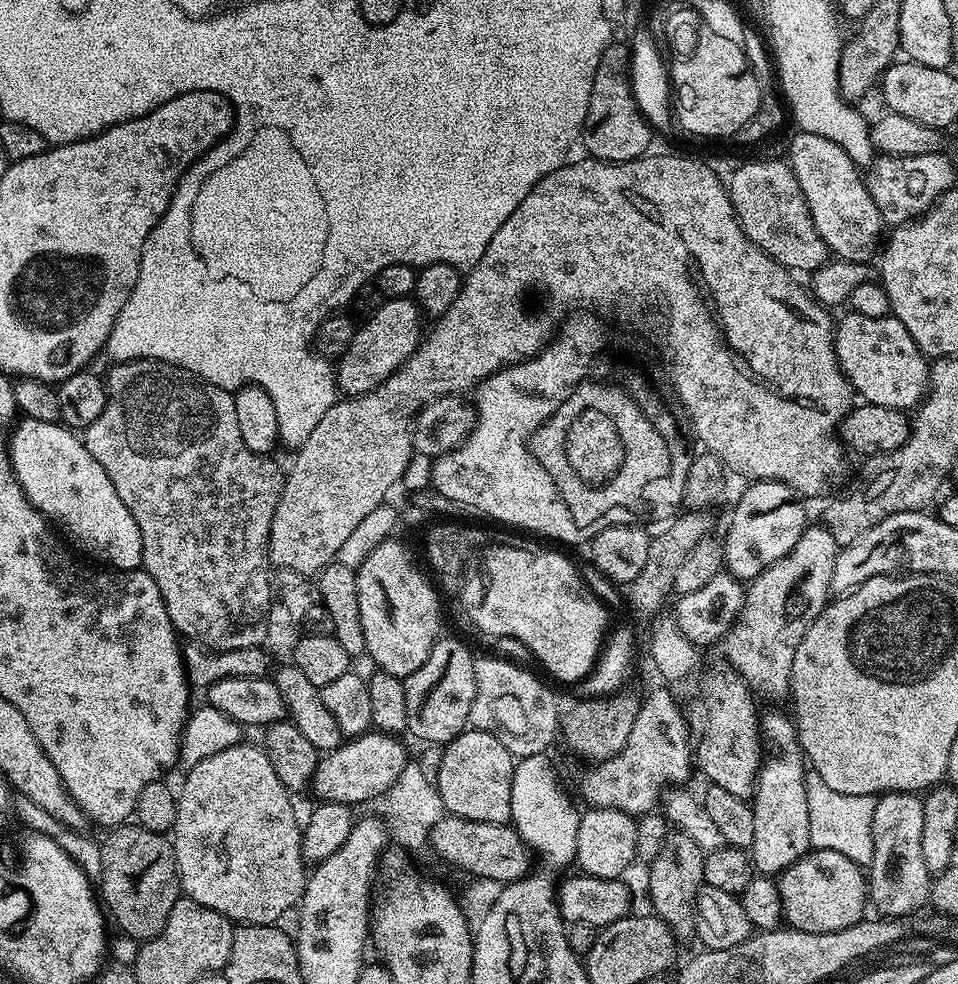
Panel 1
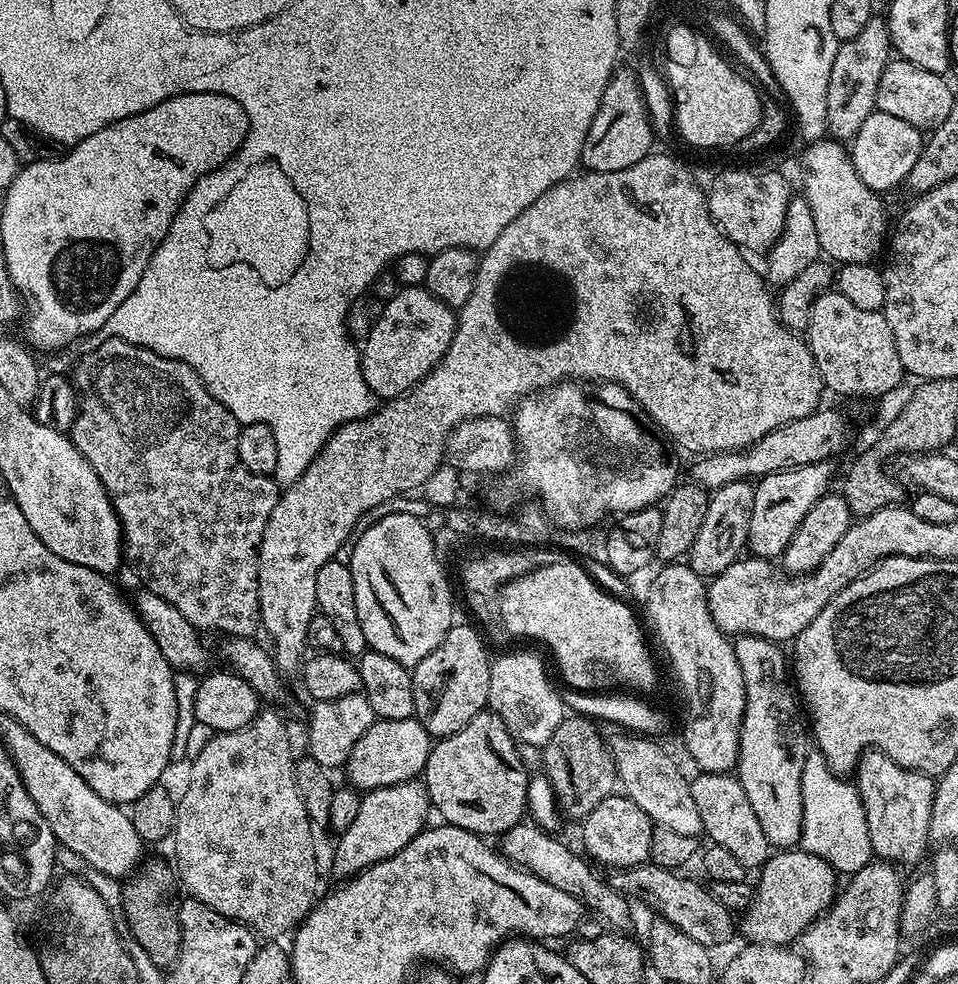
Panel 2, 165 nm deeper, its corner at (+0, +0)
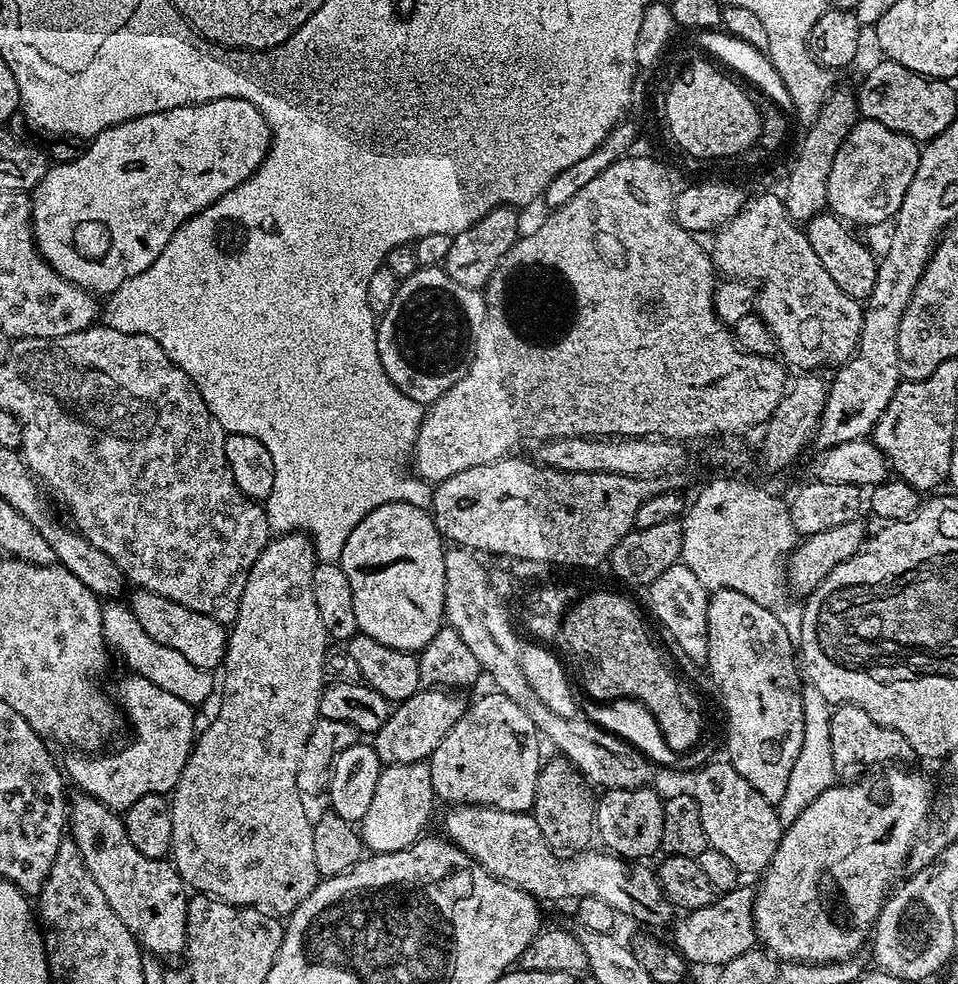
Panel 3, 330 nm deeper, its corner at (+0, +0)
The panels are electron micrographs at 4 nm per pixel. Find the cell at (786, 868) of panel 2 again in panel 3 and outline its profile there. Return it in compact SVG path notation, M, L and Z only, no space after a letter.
M747 886L717 895L716 901L710 906L702 906L698 910L681 916L684 917L681 920L679 917L671 929L673 932L670 940L676 951L688 961L689 965L723 966L729 964L734 958L753 951L757 943L754 892Z

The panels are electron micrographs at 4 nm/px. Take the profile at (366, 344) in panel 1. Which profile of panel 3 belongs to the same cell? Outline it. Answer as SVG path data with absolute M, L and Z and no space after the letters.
M443 267L416 269L410 278L399 281L396 285L394 302L390 302L390 310L379 317L376 325L378 338L378 358L382 358L382 370L386 370L386 378L406 394L406 398L414 398L414 402L429 405L450 390L454 382L458 382L470 370L470 362L476 336L482 330L482 322L486 318L486 302L481 289L462 286L446 274Z

